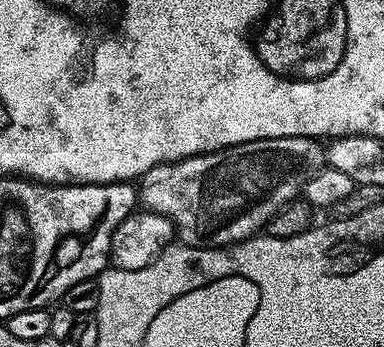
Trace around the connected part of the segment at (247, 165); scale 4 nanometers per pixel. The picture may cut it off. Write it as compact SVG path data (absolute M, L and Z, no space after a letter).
M309 136L289 138L261 138L253 142L241 142L216 152L200 156L187 156L172 164L158 164L141 177L141 200L148 209L167 216L177 229L178 239L189 248L222 248L224 244L236 244L238 240L256 235L266 225L268 218L297 196L295 168L303 168L315 156L320 141Z

